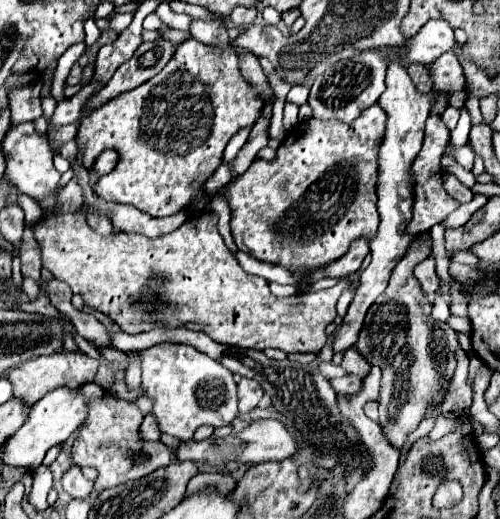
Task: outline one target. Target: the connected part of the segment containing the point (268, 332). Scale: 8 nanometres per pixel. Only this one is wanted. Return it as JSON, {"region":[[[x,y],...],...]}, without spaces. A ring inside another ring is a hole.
{"region":[[[47,214],[41,218],[39,226],[35,226],[35,240],[41,248],[41,260],[43,260],[43,266],[47,270],[53,272],[53,276],[61,282],[67,282],[73,290],[73,294],[81,294],[83,296],[83,302],[85,306],[89,308],[95,308],[103,314],[107,314],[115,324],[119,324],[119,328],[127,334],[139,334],[139,332],[147,332],[147,330],[153,330],[155,326],[167,326],[167,328],[189,328],[189,330],[199,330],[199,332],[205,332],[209,334],[215,342],[221,342],[221,344],[229,344],[229,346],[241,346],[241,348],[253,348],[253,350],[267,350],[267,348],[279,348],[287,354],[291,352],[321,352],[321,348],[325,346],[327,342],[327,334],[325,334],[325,328],[335,320],[337,316],[337,300],[341,296],[341,292],[347,288],[349,280],[343,278],[337,286],[329,288],[329,290],[319,290],[319,292],[299,292],[299,294],[293,294],[289,298],[275,298],[271,292],[269,292],[269,286],[267,286],[267,280],[259,278],[259,276],[251,276],[247,274],[239,264],[237,264],[237,258],[233,252],[229,252],[229,248],[225,246],[219,230],[217,230],[217,218],[213,214],[203,214],[199,218],[189,218],[179,230],[167,234],[167,236],[161,236],[161,238],[145,238],[141,234],[125,234],[125,232],[115,232],[111,236],[101,236],[97,232],[93,232],[87,222],[83,218],[79,218],[79,214],[53,214],[51,218],[47,218]],[[133,304],[145,304],[145,308],[141,308],[141,318],[127,318],[127,306],[133,306]]]}

